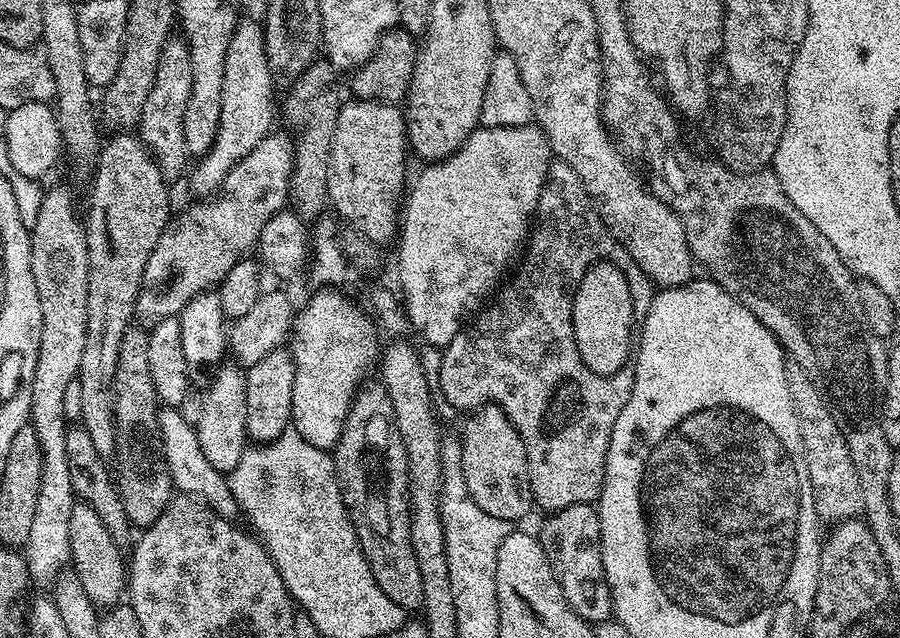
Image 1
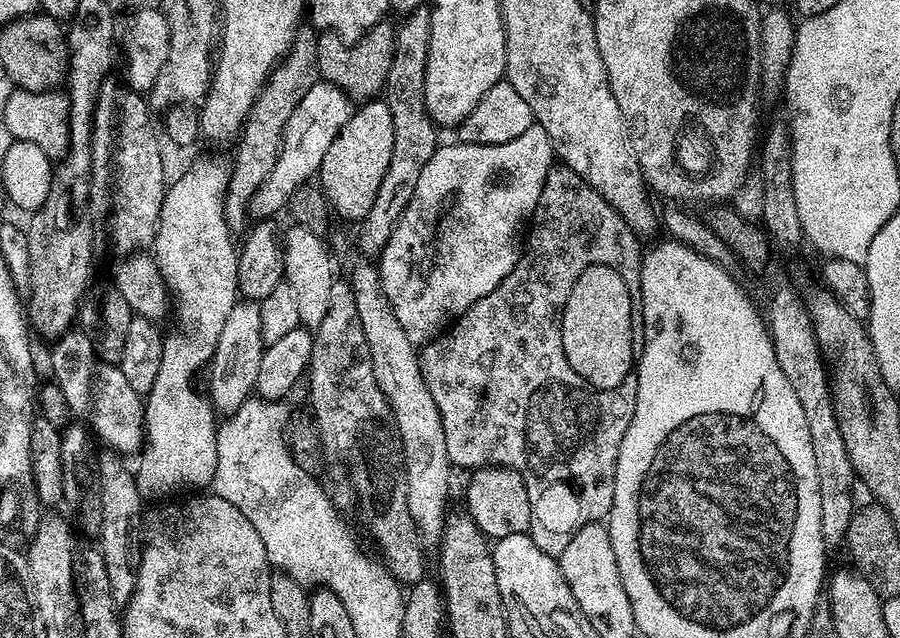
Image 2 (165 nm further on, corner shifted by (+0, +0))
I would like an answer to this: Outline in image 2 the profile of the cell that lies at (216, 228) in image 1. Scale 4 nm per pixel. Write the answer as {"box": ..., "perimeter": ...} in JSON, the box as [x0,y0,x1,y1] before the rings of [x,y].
{"box":[250,78,353,218],"perimeter":[[[323,78],[317,80],[314,86],[310,86],[310,90],[302,98],[302,102],[298,102],[294,114],[290,114],[290,122],[286,122],[278,162],[274,162],[274,170],[270,170],[270,178],[266,178],[266,182],[262,182],[262,186],[254,194],[250,209],[253,217],[272,218],[277,215],[275,212],[283,213],[287,209],[288,200],[292,197],[294,190],[298,186],[309,183],[319,173],[322,158],[326,158],[326,150],[330,150],[330,142],[334,142],[334,138],[338,138],[338,130],[342,130],[342,126],[346,126],[346,122],[351,118],[353,111],[353,101],[348,93],[343,92],[338,86],[328,83]]]}

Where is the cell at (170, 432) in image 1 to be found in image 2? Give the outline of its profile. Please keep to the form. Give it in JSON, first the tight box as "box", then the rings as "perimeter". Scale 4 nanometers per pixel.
{"box":[51,330,145,457],"perimeter":[[[69,330],[59,337],[51,345],[53,358],[53,370],[51,375],[54,382],[61,388],[63,397],[68,403],[69,413],[77,421],[83,422],[94,433],[97,441],[105,440],[109,449],[115,450],[125,457],[135,457],[144,447],[144,401],[145,397],[134,386],[130,386],[130,381],[126,379],[126,374],[113,361],[103,360],[94,350],[90,338],[79,330]]]}

